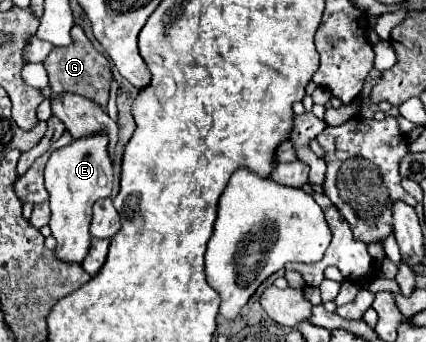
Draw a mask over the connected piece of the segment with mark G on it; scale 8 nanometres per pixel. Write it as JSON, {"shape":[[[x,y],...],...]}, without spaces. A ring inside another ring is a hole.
{"shape":[[[75,25],[71,29],[71,37],[73,43],[69,47],[57,47],[49,53],[49,57],[45,59],[45,67],[49,73],[49,85],[51,85],[51,97],[57,97],[65,91],[77,93],[77,95],[85,95],[87,99],[95,101],[97,105],[105,107],[107,99],[109,99],[109,83],[111,83],[111,67],[105,55],[101,55],[93,43],[87,39],[85,31]]]}

